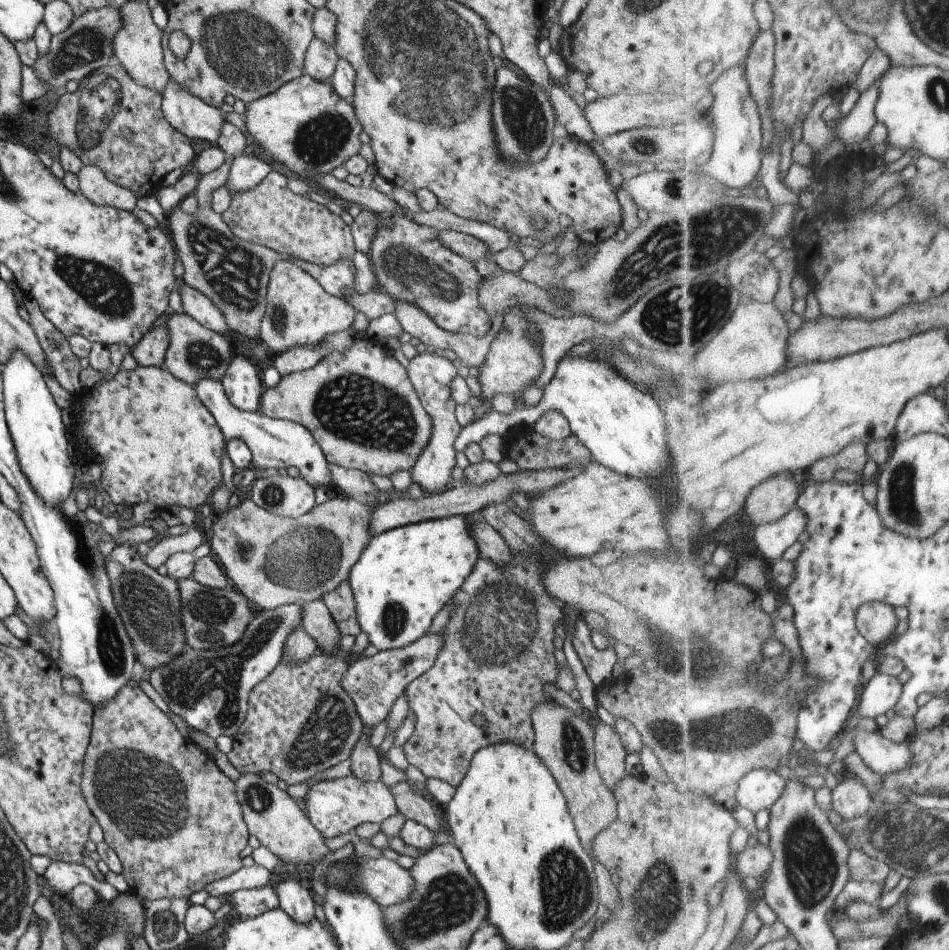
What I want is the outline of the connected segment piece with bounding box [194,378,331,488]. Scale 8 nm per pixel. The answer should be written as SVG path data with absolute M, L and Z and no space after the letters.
M202 378L194 384L197 398L209 411L217 423L218 429L223 435L223 441L231 439L242 440L249 449L252 462L249 467L273 468L283 472L289 466L295 466L299 470L299 476L305 479L313 488L317 485L324 486L330 482L328 464L322 450L311 436L311 433L300 424L287 419L272 419L266 417L259 410L247 412L239 410L231 404L222 390L222 384L217 379Z

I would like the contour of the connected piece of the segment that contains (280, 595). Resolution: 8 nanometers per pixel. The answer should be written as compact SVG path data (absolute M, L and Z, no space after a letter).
M334 497L323 504L315 504L302 519L286 519L255 506L251 499L242 499L238 506L229 508L225 514L213 516L213 524L206 532L205 542L210 547L210 555L226 578L233 582L236 590L259 608L272 609L279 605L321 599L323 594L347 580L352 565L372 537L369 530L371 513L372 509L367 505Z

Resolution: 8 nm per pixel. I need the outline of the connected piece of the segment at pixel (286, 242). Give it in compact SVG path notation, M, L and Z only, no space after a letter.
M269 171L257 186L236 192L220 217L237 238L317 266L351 259L355 252L350 226L339 215L330 213L325 205L291 192L285 175L278 171Z

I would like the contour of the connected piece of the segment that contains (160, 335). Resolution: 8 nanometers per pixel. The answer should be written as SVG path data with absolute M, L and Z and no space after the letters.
M158 326L145 333L131 348L130 354L142 367L161 367L167 348L168 336L165 326Z

